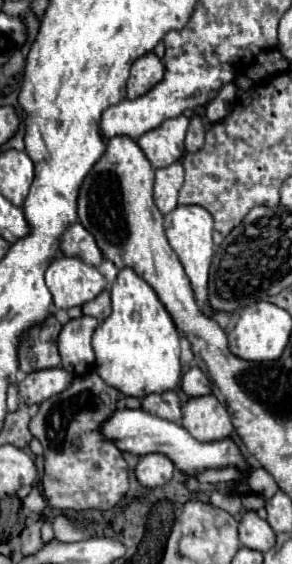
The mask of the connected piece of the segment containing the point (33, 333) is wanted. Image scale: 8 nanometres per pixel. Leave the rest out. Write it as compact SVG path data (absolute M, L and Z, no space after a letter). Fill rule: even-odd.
M51 314L45 324L35 326L23 334L23 340L19 346L19 360L25 372L57 368L61 364L61 358L57 352L59 332L61 332L61 324Z

